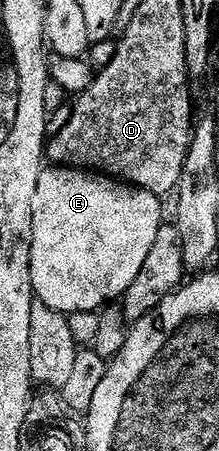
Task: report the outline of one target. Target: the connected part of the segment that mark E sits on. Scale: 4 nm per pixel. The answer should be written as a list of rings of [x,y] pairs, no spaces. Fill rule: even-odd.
[[[53,164],[43,168],[40,172],[40,180],[36,184],[36,200],[32,200],[32,288],[35,299],[65,315],[90,310],[98,312],[117,303],[128,292],[128,288],[132,288],[136,276],[140,276],[140,268],[144,268],[144,260],[148,260],[148,251],[156,240],[156,232],[160,232],[160,228],[164,225],[162,202],[163,199],[157,194],[143,190],[140,186],[131,186],[128,182],[105,174]]]

